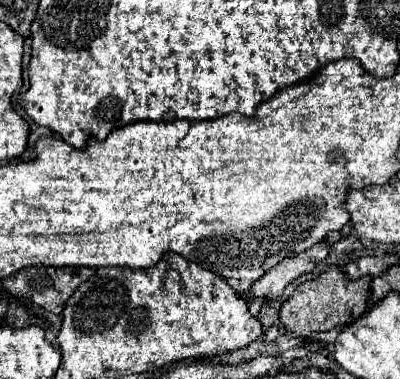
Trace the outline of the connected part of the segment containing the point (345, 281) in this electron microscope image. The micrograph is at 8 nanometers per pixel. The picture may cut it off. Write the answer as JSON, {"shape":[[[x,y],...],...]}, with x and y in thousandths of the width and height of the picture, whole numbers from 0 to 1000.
{"shape":[[[828,699],[793,736],[763,741],[748,752],[748,763],[703,805],[698,842],[723,879],[733,879],[738,889],[753,889],[753,894],[768,894],[788,879],[828,873],[833,863],[863,863],[918,821],[923,747],[928,747],[928,731],[883,741],[848,704]]]}

